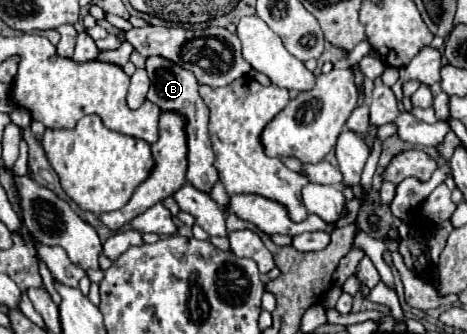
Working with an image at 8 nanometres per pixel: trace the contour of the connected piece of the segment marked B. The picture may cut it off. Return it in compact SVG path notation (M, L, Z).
M152 56L146 60L146 72L152 82L146 98L154 102L162 112L174 112L186 118L186 144L188 144L186 180L200 192L210 192L214 182L218 180L218 172L214 168L214 152L208 136L208 106L198 96L198 80L194 78L192 72L160 56Z

